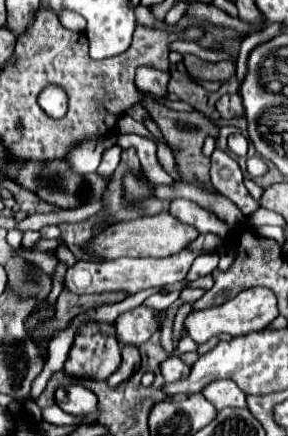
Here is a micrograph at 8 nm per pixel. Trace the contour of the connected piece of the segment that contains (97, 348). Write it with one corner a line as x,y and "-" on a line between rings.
90,323
78,329
64,363
68,377
106,381
120,365
120,343
114,325

